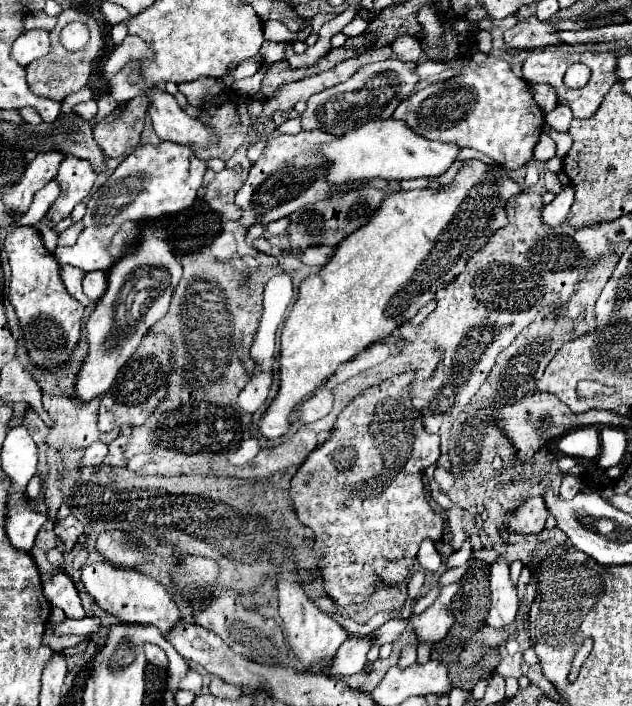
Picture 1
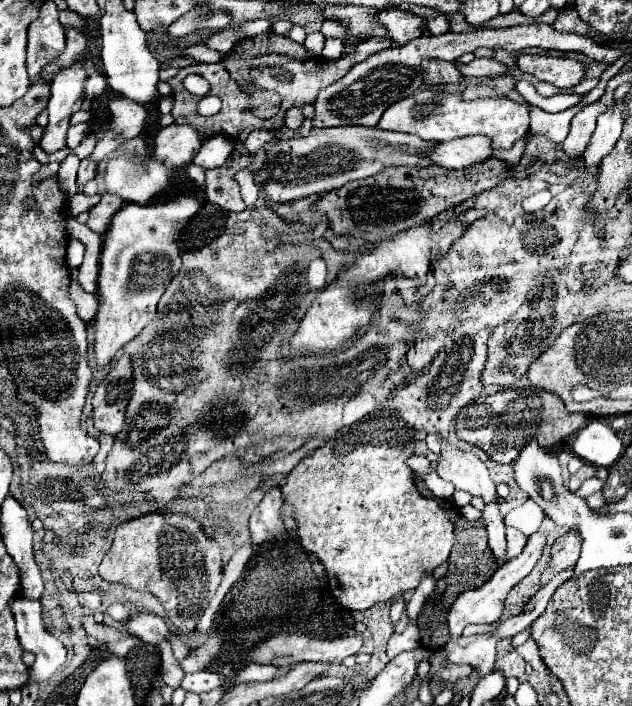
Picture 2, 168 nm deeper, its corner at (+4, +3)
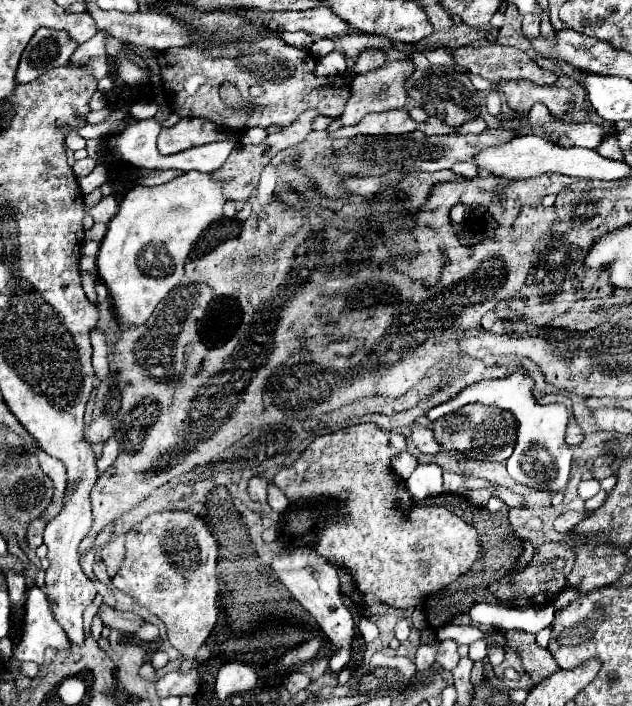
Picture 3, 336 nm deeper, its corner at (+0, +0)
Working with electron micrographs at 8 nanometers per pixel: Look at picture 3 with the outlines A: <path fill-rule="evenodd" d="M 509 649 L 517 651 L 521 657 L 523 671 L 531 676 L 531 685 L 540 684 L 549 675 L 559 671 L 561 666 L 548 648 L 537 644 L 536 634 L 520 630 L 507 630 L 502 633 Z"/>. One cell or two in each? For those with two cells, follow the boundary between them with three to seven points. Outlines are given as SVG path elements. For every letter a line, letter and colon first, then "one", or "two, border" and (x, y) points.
A: one

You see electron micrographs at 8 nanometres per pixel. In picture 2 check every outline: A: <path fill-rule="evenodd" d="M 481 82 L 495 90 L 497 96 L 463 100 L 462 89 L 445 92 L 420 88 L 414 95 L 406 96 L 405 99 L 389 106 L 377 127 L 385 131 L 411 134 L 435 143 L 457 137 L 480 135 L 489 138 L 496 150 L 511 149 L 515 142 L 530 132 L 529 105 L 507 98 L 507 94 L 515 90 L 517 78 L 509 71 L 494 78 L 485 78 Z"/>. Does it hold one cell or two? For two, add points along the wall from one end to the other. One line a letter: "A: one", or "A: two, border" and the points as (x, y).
A: one

